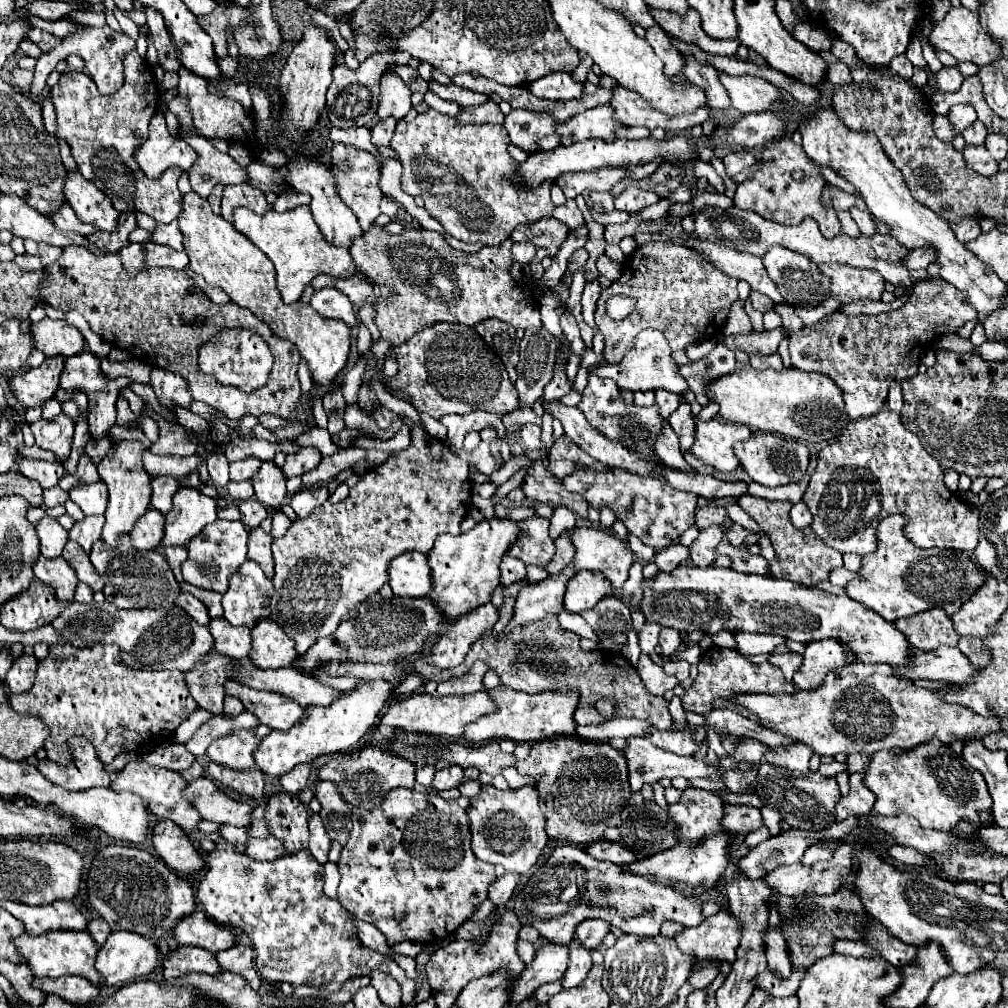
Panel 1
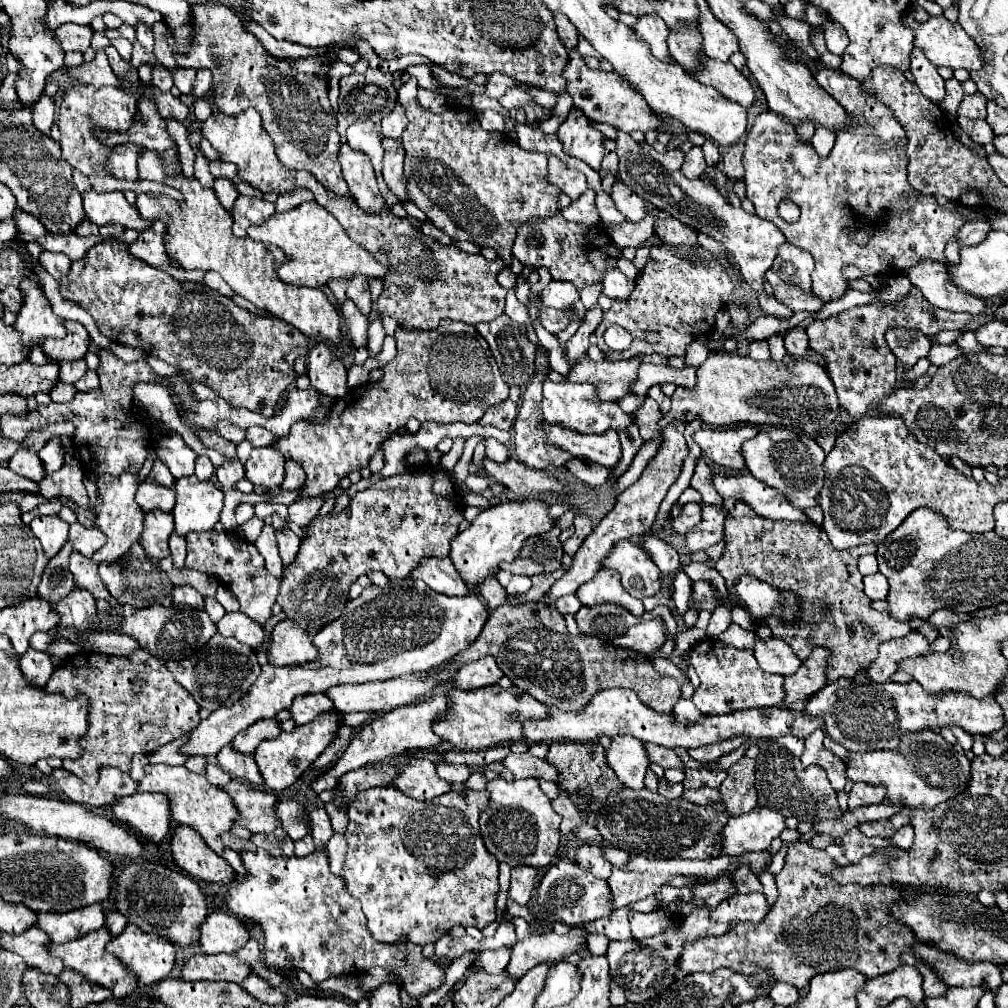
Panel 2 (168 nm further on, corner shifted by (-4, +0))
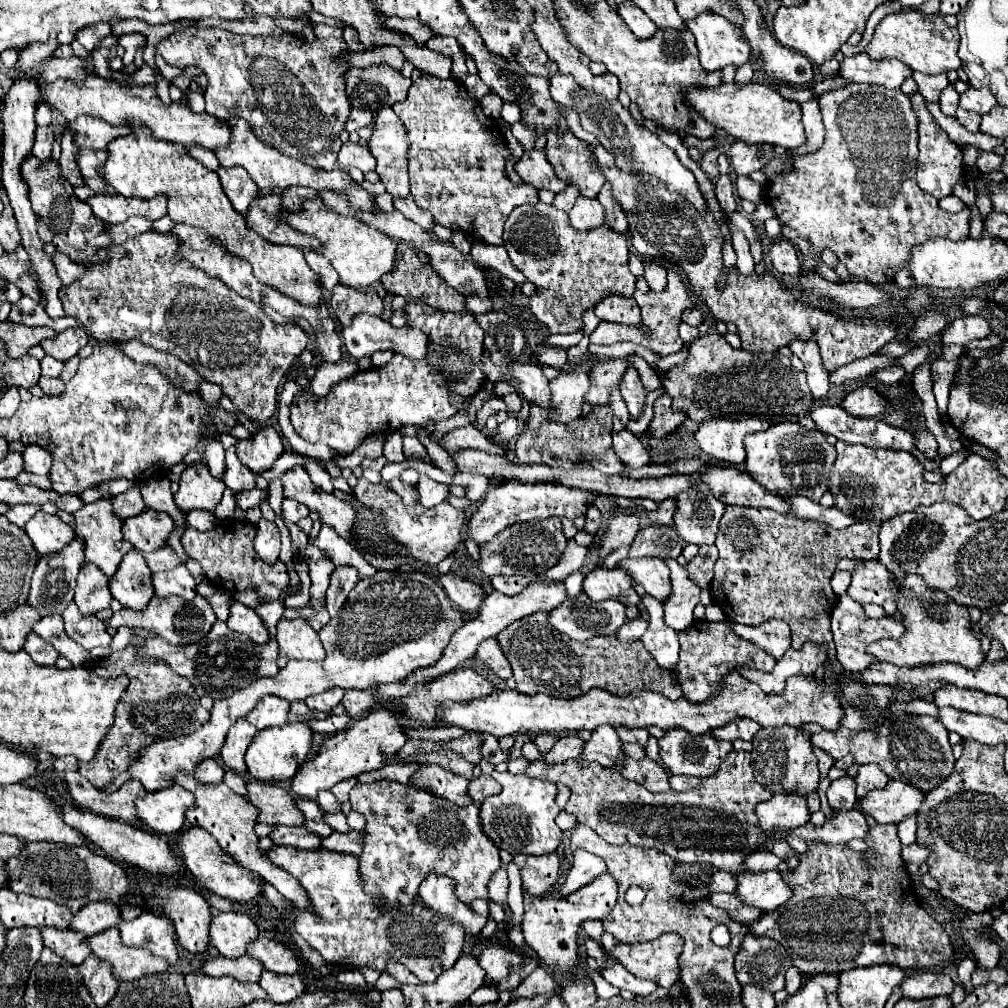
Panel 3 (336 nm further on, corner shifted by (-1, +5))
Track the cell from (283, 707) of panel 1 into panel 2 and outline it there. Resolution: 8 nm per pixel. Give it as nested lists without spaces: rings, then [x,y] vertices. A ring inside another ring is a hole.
[[[312,693],[306,697],[296,697],[294,705],[290,707],[292,711],[292,719],[298,725],[310,723],[312,719],[316,719],[322,713],[328,713],[334,709],[334,703],[324,695],[324,693]]]

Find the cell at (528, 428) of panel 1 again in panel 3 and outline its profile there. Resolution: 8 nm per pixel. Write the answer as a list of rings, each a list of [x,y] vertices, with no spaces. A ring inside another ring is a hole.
[[[623,430],[621,432],[611,432],[611,438],[613,438],[615,454],[629,468],[641,468],[641,466],[651,462],[651,458],[649,458],[645,446],[641,444],[641,440],[635,434],[631,434],[629,430],[627,432],[623,432]]]

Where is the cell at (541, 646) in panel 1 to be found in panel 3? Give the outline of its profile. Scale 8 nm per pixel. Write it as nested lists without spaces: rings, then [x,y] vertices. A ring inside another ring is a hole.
[[[537,612],[507,626],[497,642],[513,668],[517,690],[523,694],[551,694],[555,698],[575,698],[599,686],[615,696],[627,696],[635,688],[653,690],[677,700],[681,688],[671,682],[669,672],[657,666],[639,640],[621,644],[615,636],[599,636],[591,642],[575,642],[549,624],[547,612]]]

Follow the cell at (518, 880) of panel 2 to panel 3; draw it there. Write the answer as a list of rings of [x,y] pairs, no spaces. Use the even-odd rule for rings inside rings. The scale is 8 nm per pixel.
[[[517,854],[513,862],[519,866],[523,876],[523,890],[529,896],[545,894],[559,878],[559,856],[545,854],[545,856],[527,856]]]

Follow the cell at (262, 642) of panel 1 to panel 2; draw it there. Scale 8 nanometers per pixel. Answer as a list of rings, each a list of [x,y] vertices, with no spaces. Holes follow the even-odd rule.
[[[280,621],[274,627],[274,643],[268,649],[268,661],[276,667],[284,667],[284,665],[302,665],[302,663],[310,663],[318,659],[318,647],[312,643],[312,637],[302,631],[294,621]]]

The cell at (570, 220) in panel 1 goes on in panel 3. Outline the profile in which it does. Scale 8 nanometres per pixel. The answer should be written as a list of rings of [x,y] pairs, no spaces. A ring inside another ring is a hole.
[[[569,186],[565,192],[559,192],[559,194],[555,196],[553,206],[555,206],[555,208],[559,208],[559,210],[563,210],[563,212],[569,212],[569,210],[575,206],[575,200],[577,200],[579,196],[581,196],[579,188]]]

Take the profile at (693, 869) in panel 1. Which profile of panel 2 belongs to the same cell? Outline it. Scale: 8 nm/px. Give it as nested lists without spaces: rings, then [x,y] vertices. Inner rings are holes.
[[[756,807],[750,813],[732,817],[722,829],[722,855],[766,851],[784,829],[786,817],[768,807]]]

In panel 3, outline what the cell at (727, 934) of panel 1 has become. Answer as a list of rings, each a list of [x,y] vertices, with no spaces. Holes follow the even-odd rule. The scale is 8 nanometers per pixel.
[[[779,870],[763,874],[739,874],[735,894],[747,906],[771,912],[791,898],[791,890],[785,886]]]

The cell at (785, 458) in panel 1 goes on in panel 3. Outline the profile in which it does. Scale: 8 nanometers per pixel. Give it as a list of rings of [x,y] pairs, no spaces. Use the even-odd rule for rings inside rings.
[[[779,422],[765,432],[745,436],[745,470],[769,492],[773,494],[803,494],[813,502],[827,490],[829,470],[835,460],[835,448],[825,442],[823,434],[817,430],[807,430],[797,422]]]

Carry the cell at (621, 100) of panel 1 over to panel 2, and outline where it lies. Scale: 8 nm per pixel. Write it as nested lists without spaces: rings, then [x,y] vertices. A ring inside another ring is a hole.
[[[570,51],[570,61],[566,65],[566,91],[574,101],[574,107],[578,107],[580,111],[586,113],[586,117],[598,121],[598,123],[608,123],[620,131],[656,131],[662,127],[662,121],[658,117],[654,117],[654,113],[648,109],[646,101],[642,101],[642,97],[638,93],[634,93],[624,81],[620,81],[620,77],[612,71],[612,73],[604,73],[600,69],[590,69],[586,67],[582,55],[578,51]]]

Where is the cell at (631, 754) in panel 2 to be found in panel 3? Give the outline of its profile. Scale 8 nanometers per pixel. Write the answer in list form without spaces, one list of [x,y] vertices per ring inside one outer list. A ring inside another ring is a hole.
[[[609,724],[599,726],[583,748],[583,760],[597,762],[609,770],[613,770],[617,760],[623,758],[627,758],[627,754],[623,752],[623,742],[619,740],[615,728],[611,728]]]

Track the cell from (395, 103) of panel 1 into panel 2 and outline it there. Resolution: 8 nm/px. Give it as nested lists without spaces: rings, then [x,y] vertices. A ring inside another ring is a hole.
[[[398,103],[398,105],[394,107],[394,111],[392,111],[386,119],[382,119],[382,127],[380,127],[380,129],[382,129],[382,135],[384,135],[384,137],[398,141],[400,135],[402,135],[402,131],[406,129],[406,125],[408,125],[408,119],[406,119],[404,107]]]

